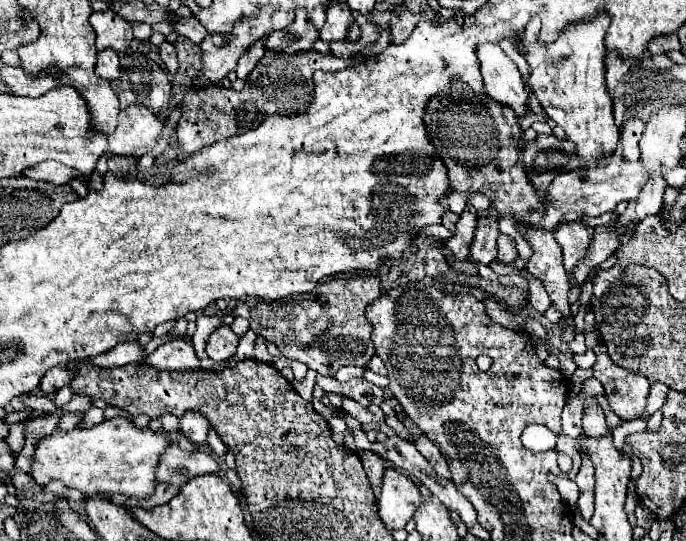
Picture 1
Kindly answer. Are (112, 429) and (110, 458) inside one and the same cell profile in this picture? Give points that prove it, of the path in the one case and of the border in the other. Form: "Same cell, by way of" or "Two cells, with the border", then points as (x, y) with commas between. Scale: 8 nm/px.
Same cell, by way of (108, 444)

